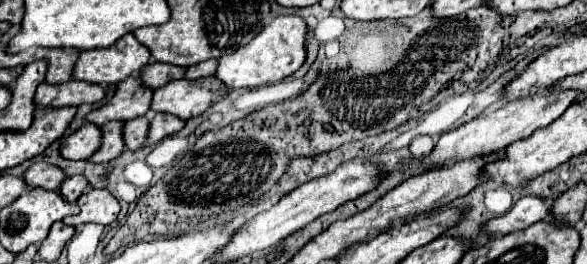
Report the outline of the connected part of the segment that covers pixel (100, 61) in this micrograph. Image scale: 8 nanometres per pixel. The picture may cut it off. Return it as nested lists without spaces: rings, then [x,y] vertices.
[[[132,34],[122,36],[114,46],[102,50],[86,50],[78,56],[72,78],[108,86],[140,72],[150,62],[150,52],[134,40]]]

